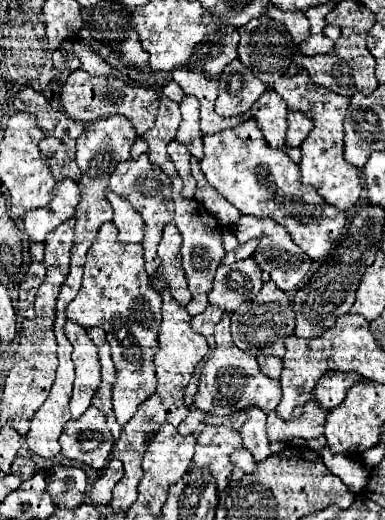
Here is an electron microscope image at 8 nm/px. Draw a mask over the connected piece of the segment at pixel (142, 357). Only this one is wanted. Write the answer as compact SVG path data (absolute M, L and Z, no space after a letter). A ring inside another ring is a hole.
M104 223L96 235L96 241L88 249L82 287L74 301L68 303L66 317L82 327L106 329L116 367L112 403L116 421L122 425L128 423L138 405L156 391L154 355L158 353L158 327L162 323L160 307L160 293L148 287L142 245L120 243L116 239L116 227L112 223Z

